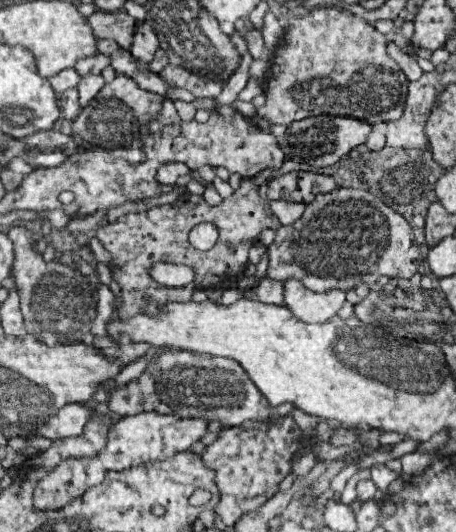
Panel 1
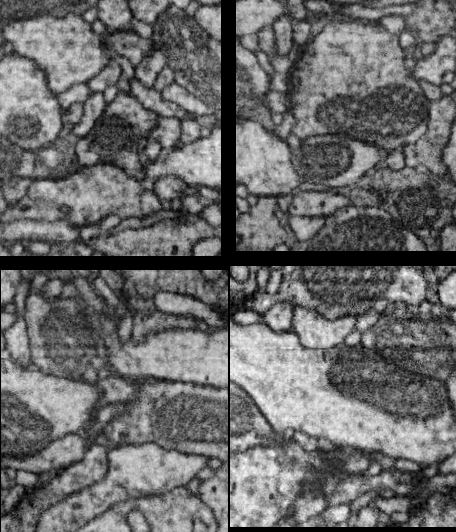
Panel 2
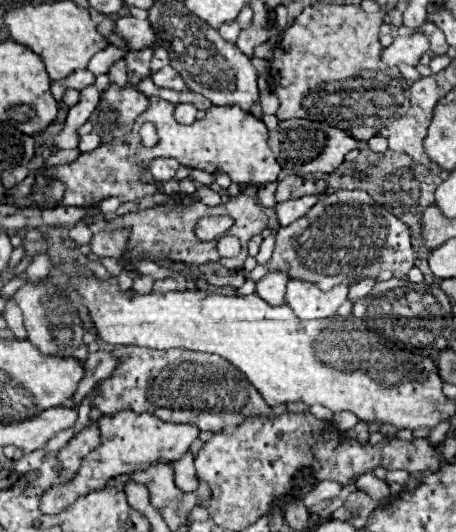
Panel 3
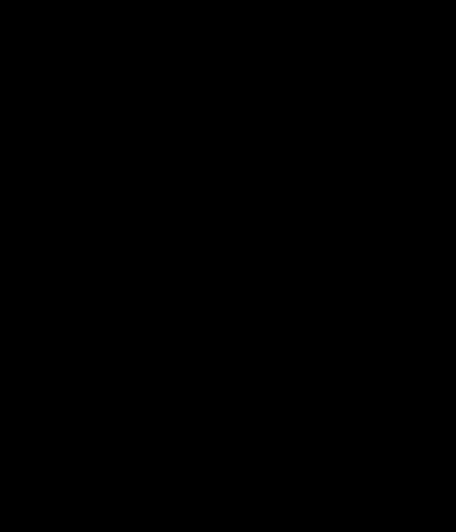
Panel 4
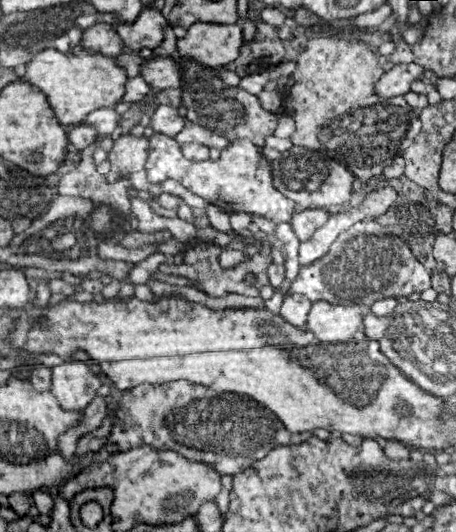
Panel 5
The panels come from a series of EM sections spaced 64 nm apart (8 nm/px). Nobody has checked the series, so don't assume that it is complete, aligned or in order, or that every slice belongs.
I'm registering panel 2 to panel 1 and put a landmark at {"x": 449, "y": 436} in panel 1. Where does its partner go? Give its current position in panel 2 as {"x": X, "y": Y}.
{"x": 453, "y": 467}

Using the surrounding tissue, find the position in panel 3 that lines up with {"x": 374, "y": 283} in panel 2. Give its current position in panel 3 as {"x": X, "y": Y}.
{"x": 365, "y": 255}

